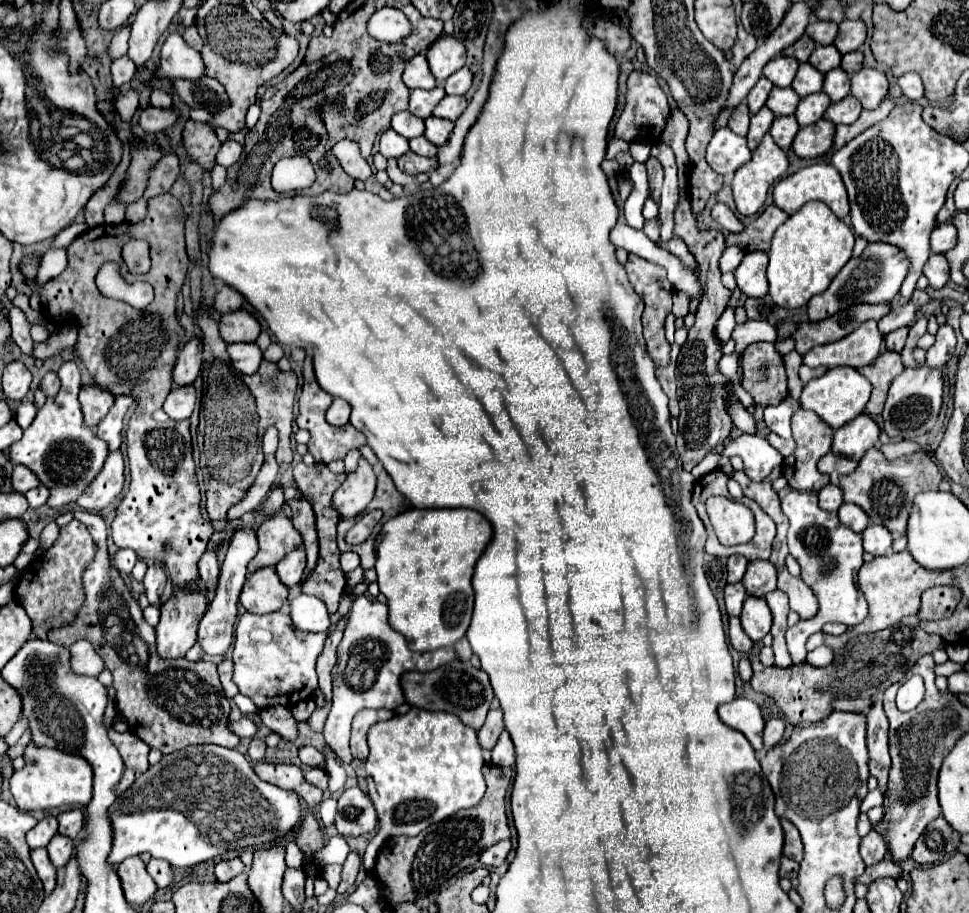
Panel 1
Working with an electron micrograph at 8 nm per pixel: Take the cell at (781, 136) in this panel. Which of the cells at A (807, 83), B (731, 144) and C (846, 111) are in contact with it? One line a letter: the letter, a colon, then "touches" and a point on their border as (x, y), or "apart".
A: apart
B: apart
C: apart

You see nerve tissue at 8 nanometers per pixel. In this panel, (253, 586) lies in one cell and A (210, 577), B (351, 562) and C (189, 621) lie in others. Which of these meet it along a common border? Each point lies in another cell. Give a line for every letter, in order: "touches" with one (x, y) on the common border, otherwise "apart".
A: apart
B: apart
C: apart

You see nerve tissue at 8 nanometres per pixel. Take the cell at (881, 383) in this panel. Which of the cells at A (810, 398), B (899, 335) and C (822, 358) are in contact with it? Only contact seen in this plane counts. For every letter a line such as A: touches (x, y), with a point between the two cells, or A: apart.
A: touches (869, 383)
B: touches (893, 351)
C: touches (871, 362)

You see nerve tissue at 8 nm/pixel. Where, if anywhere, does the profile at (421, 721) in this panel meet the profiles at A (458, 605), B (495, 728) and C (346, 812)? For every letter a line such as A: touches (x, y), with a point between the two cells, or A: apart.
A: apart
B: touches (478, 741)
C: touches (375, 809)

